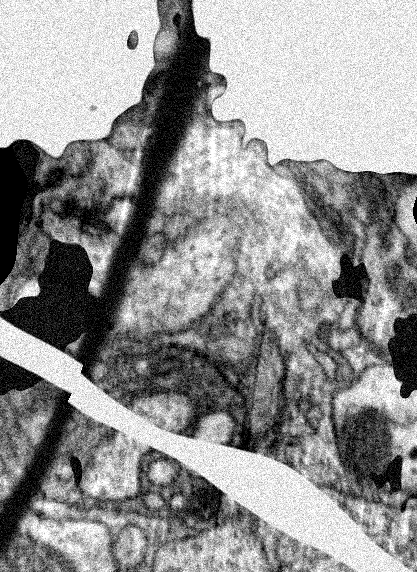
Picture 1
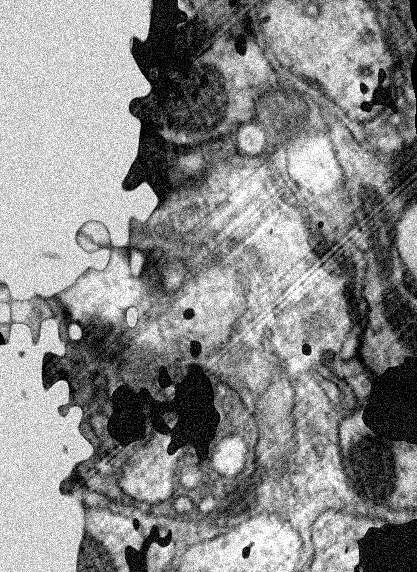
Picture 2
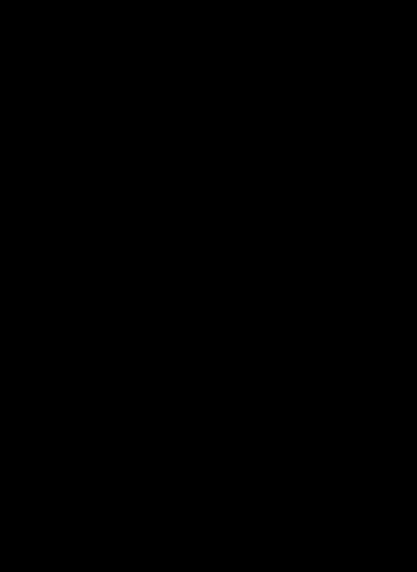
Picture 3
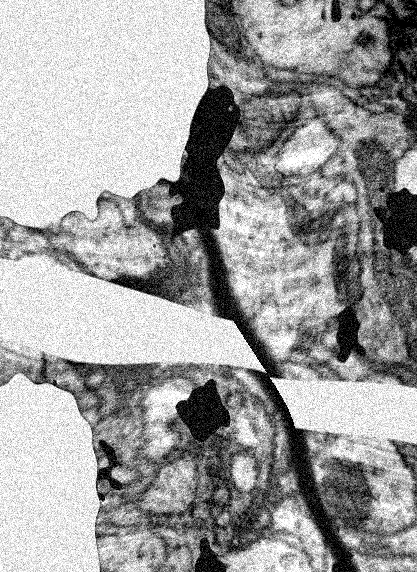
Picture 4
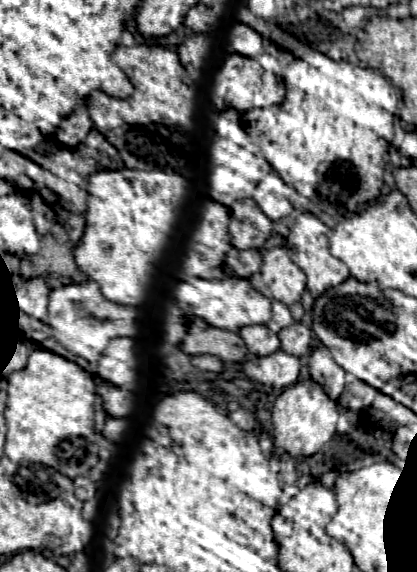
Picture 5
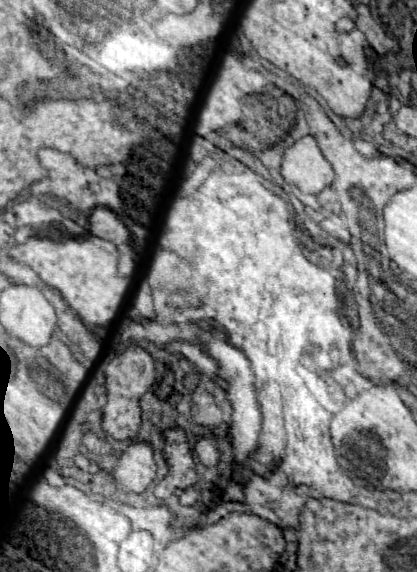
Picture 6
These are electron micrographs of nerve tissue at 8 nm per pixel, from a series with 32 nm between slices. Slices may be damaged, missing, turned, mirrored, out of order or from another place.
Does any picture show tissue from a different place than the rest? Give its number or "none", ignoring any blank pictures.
5

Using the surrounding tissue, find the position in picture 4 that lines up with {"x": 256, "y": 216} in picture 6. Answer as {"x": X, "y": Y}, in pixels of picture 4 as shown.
{"x": 255, "y": 218}

